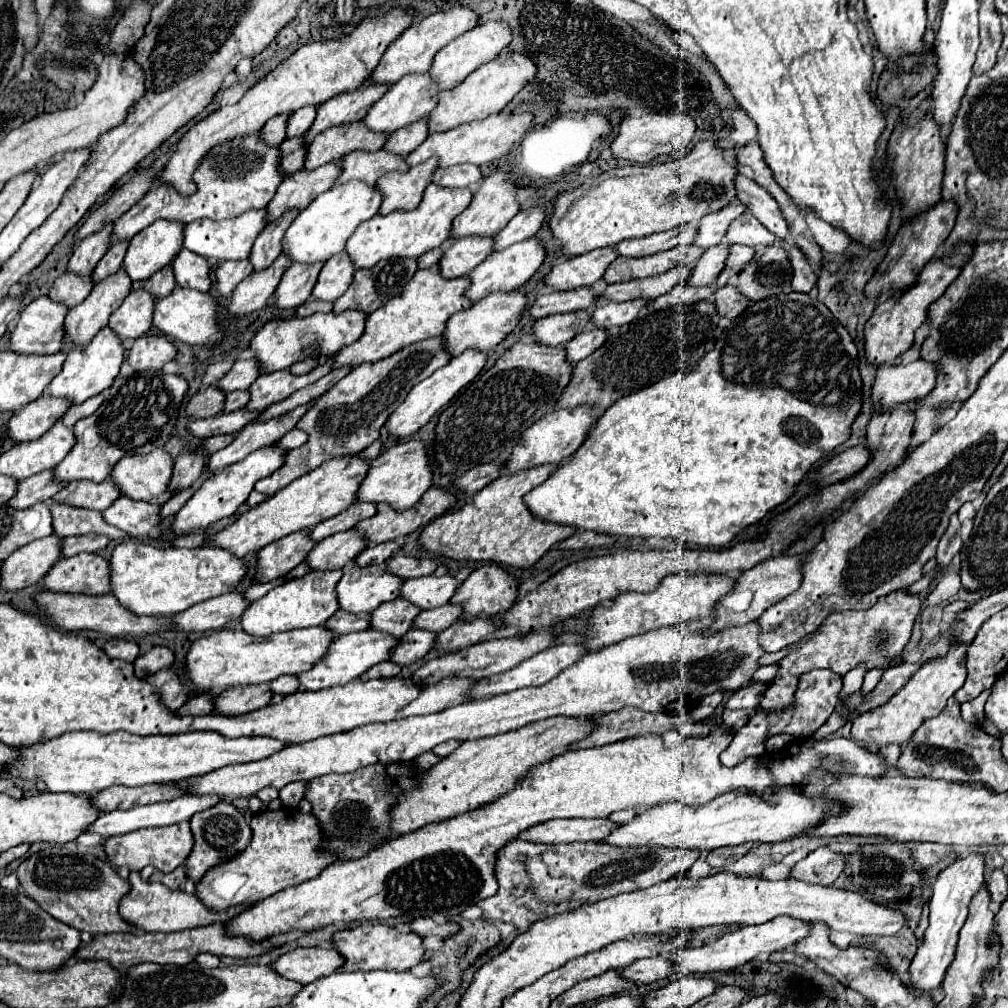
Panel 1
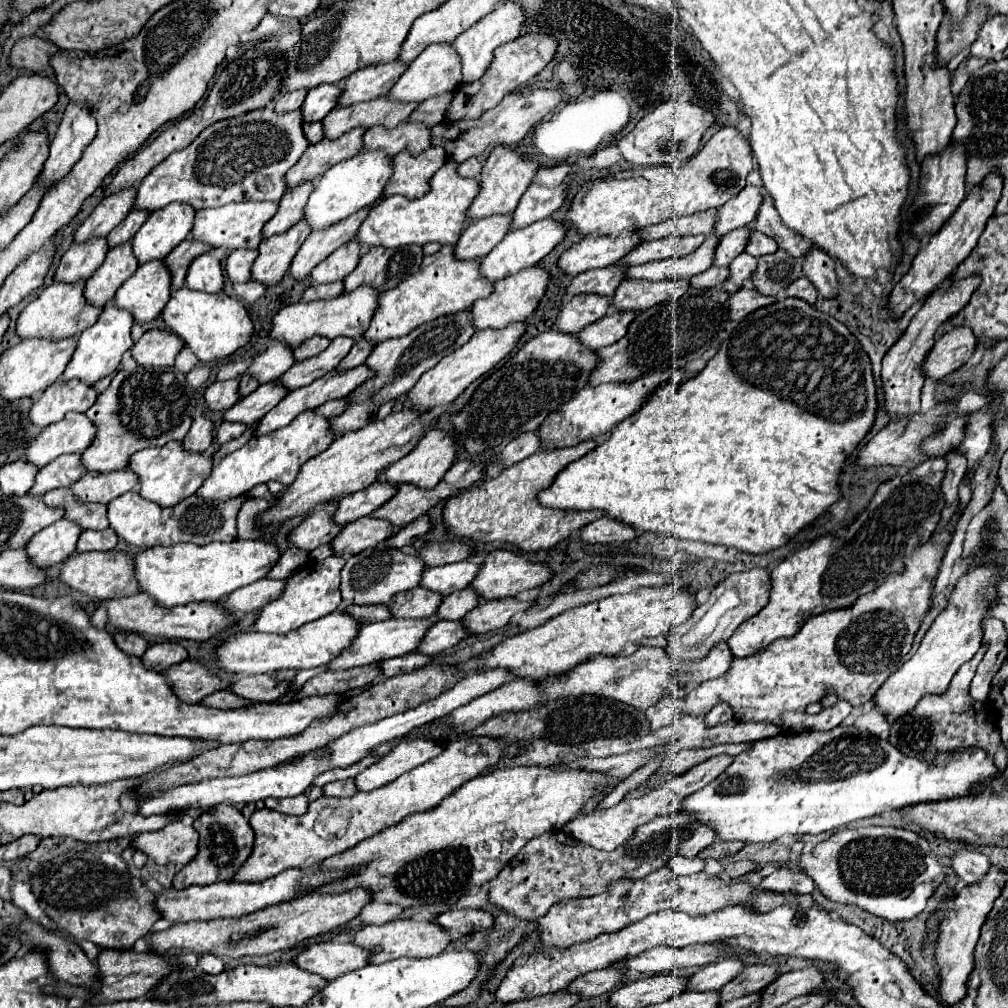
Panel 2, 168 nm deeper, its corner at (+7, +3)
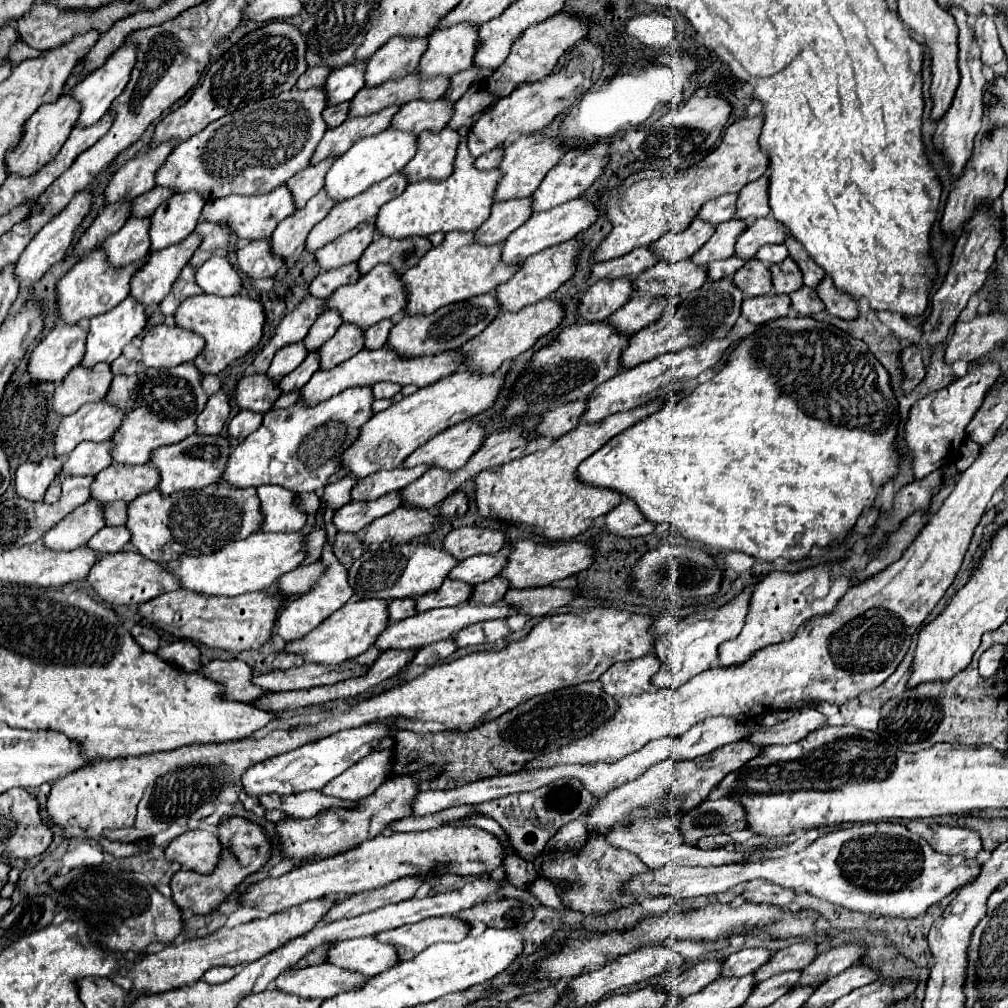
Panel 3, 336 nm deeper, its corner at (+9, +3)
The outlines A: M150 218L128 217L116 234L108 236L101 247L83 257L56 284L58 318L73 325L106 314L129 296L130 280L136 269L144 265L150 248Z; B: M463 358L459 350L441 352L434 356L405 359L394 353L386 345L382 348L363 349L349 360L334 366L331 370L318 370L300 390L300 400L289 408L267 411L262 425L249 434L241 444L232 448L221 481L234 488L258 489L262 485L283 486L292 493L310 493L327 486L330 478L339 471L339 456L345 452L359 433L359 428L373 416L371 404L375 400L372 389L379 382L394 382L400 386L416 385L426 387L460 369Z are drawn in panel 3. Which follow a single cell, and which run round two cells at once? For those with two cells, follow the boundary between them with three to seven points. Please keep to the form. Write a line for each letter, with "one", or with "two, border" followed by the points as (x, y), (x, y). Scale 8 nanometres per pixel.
A: two, border (99, 248), (102, 250), (105, 259), (114, 268), (121, 268), (138, 260), (143, 261)
B: two, border (370, 388), (367, 386), (349, 387), (317, 404), (302, 404), (298, 402)

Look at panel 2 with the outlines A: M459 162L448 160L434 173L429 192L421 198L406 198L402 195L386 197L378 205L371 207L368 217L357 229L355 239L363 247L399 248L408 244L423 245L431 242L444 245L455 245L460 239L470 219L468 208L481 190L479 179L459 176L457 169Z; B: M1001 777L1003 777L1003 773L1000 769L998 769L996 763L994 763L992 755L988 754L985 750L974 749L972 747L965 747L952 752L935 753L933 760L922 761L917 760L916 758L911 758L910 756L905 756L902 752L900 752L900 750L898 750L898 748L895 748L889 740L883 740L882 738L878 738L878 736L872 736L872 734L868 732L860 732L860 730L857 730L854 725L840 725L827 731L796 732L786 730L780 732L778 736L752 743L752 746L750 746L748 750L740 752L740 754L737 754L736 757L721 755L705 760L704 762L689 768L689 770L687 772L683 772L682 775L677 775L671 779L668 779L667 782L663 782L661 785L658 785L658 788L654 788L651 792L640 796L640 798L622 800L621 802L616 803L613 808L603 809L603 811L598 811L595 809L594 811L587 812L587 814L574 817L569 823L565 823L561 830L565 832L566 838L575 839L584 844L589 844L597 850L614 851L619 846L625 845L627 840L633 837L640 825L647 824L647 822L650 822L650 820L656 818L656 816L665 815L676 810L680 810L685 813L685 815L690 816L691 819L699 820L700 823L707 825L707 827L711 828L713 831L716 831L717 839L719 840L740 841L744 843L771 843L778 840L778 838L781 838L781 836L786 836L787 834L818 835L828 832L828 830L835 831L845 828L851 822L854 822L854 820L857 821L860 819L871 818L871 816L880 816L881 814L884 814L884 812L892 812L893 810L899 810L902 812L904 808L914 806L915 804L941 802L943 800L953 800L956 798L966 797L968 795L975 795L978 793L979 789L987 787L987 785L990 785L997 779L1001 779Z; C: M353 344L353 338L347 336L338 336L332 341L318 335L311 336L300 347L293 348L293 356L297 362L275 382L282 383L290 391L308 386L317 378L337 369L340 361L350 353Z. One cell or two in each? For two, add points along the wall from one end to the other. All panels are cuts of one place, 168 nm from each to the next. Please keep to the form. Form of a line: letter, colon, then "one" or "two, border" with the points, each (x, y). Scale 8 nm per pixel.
A: one
B: two, border (733, 757), (732, 761), (718, 775), (702, 788), (691, 793), (680, 804), (680, 809)
C: two, border (331, 341), (318, 354), (297, 361)

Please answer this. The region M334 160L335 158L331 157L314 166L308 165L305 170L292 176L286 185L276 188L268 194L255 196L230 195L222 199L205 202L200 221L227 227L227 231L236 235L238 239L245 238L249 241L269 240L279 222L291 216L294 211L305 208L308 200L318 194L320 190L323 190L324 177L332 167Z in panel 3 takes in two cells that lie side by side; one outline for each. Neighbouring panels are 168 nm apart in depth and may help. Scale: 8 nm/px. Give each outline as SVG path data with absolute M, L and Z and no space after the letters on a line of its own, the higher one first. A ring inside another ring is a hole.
M331 157L314 166L308 165L305 170L290 178L285 188L288 188L294 199L295 211L305 208L308 200L323 190L324 177L332 167L334 160L335 158Z
M283 185L273 190L273 192L268 192L268 194L255 196L230 195L222 199L205 202L200 221L227 227L227 231L236 235L238 239L245 238L249 241L269 240L278 223L291 216L294 211L294 199L288 188Z

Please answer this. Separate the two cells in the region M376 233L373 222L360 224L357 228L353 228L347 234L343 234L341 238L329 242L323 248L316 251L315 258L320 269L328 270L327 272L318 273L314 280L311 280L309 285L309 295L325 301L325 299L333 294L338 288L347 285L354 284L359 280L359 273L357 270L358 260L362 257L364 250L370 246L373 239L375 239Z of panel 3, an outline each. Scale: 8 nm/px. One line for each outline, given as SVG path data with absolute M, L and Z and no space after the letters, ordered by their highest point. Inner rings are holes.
M373 222L360 224L341 238L329 242L316 251L315 258L322 270L335 270L342 266L358 263L364 250L370 246L376 233Z
M357 263L318 273L309 285L309 295L325 301L338 288L359 280Z

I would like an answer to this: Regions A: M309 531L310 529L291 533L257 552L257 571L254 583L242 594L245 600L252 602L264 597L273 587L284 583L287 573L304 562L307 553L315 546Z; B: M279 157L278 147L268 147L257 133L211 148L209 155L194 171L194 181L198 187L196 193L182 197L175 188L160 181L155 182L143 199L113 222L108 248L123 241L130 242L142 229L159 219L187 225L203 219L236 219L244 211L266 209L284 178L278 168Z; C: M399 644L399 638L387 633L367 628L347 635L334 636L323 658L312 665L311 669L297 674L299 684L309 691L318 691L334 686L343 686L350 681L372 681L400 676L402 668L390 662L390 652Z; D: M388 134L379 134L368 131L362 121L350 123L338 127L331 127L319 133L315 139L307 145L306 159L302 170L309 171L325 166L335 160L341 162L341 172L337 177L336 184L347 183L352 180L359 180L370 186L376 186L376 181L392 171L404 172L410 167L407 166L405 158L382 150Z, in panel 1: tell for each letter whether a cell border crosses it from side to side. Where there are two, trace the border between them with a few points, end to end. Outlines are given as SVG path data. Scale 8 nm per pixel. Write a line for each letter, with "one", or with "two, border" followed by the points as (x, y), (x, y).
A: two, border (283, 577), (280, 576), (268, 582), (254, 582)
B: one
C: two, border (389, 660), (377, 662), (358, 679)
D: two, border (381, 150), (355, 150), (346, 154), (340, 160)

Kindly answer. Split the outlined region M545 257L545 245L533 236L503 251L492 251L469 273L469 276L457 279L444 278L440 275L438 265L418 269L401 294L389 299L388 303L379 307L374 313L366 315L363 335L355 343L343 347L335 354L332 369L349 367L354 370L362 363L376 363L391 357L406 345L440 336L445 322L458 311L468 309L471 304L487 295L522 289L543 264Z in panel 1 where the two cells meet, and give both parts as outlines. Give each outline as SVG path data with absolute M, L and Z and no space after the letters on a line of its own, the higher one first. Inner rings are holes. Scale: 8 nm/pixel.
M534 236L525 241L515 243L507 247L507 249L503 249L503 251L492 251L482 263L479 263L479 265L469 273L468 278L470 279L470 285L465 289L464 299L468 299L468 301L473 304L487 297L487 295L492 295L496 292L509 293L509 291L522 289L522 286L527 284L530 277L532 277L540 268L540 265L543 264L545 257L545 245Z
M438 265L418 269L401 294L389 299L388 303L379 307L374 313L366 315L363 335L355 343L343 347L335 354L332 369L349 367L354 370L362 363L376 363L391 357L406 345L440 336L449 318L458 311L471 307L472 303L464 299L465 289L469 285L468 276L457 279L442 277Z

